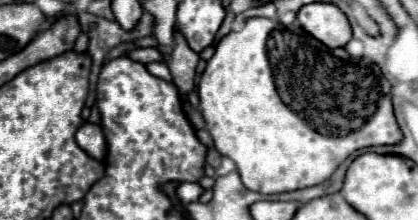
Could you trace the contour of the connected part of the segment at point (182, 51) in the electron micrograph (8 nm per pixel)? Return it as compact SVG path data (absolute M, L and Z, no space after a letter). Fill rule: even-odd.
M174 28L174 50L172 50L168 68L172 72L174 84L182 92L182 96L188 96L188 92L194 88L194 72L196 72L198 60L200 60L200 54L194 52L186 44L186 38L182 36L182 32L178 28Z

